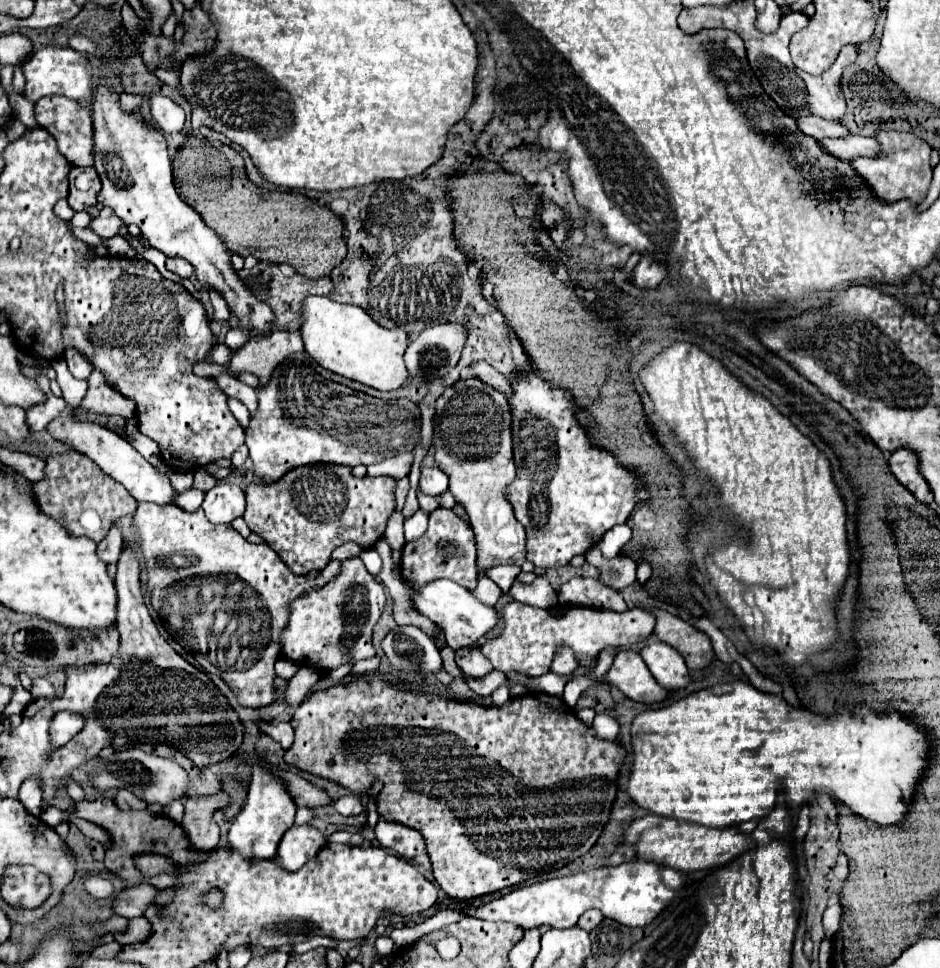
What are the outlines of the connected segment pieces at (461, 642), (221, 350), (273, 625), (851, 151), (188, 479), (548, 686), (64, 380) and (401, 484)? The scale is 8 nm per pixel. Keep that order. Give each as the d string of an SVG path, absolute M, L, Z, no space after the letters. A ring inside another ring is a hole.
M433 580L427 582L423 588L413 590L411 592L411 600L413 600L413 608L427 616L429 620L433 620L435 624L439 624L447 636L447 644L451 648L463 648L463 646L473 646L487 630L491 630L497 624L497 612L495 608L483 606L479 600L475 600L471 596L471 592L459 584L455 584L453 580Z
M219 344L219 346L215 346L215 348L211 350L209 362L219 364L219 362L227 362L227 360L231 360L231 358L233 358L233 350L231 350L231 348L227 348L225 344Z
M139 502L137 512L133 514L133 528L139 536L139 550L143 554L149 574L147 592L151 596L151 606L161 618L167 620L163 624L173 640L177 640L205 672L217 672L235 692L243 708L259 708L275 700L273 666L279 658L279 632L289 618L287 606L299 594L315 586L323 586L327 580L331 580L333 574L339 570L339 562L331 562L319 578L305 580L303 576L295 576L267 544L247 542L231 524L211 524L201 508L191 514L177 506ZM223 618L239 618L239 624L233 632L225 630L215 640L215 628L229 628L229 622L225 624Z
M845 136L845 138L825 138L819 142L827 152L841 160L853 160L859 156L877 156L881 152L881 144L875 138L865 136Z
M169 472L169 478L171 478L175 492L179 492L179 494L192 488L193 474L191 472Z
M547 672L539 678L527 678L527 676L521 676L521 674L509 674L507 676L511 682L521 682L525 684L529 690L539 690L539 692L545 692L549 696L561 696L563 694L563 686L569 678L561 678L553 672Z
M60 358L60 363L51 363L56 372L56 381L62 389L63 398L69 406L77 406L77 402L81 402L85 390L87 390L86 380L77 380L70 373L64 358Z
M403 478L397 482L397 490L395 490L395 508L401 510L403 504L405 504L405 498L407 498L407 492L409 492L409 478Z

